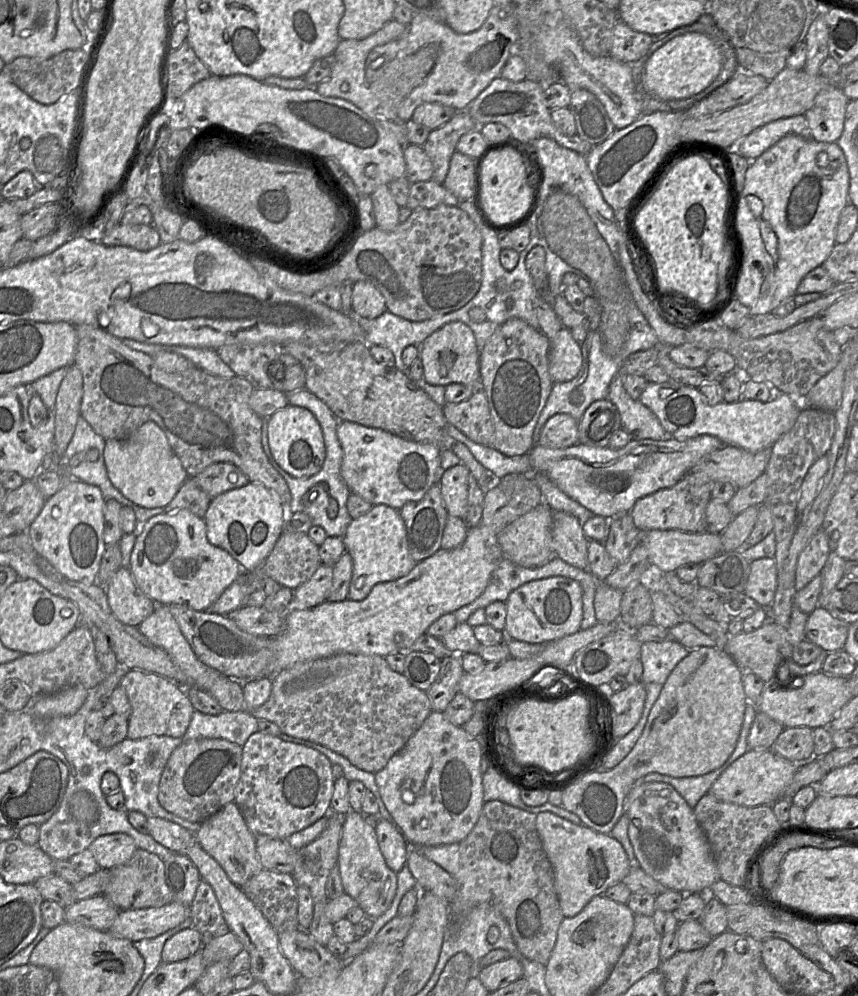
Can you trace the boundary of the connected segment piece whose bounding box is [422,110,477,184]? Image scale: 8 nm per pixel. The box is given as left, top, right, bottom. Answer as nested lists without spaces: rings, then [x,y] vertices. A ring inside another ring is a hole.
[[[461,110],[456,111],[445,124],[430,131],[422,146],[434,167],[432,180],[439,184],[444,182],[459,138],[476,128],[477,124],[470,114]]]

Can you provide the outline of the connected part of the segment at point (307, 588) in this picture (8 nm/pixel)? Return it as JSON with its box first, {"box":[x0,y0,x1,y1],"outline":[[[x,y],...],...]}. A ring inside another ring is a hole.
{"box":[291,564,333,610],"outline":[[[321,564],[308,581],[294,589],[291,609],[305,610],[323,603],[332,582],[333,566]]]}

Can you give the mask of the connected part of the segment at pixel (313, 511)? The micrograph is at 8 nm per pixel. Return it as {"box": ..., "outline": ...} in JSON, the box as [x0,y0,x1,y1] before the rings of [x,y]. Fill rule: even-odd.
{"box":[261,388,353,538],"outline":[[[305,388],[293,392],[288,392],[286,394],[289,404],[304,407],[315,415],[322,429],[326,449],[325,460],[319,472],[309,477],[293,477],[285,470],[283,470],[275,461],[270,451],[268,442],[269,417],[262,417],[261,442],[264,452],[270,464],[285,479],[291,493],[291,502],[287,507],[287,512],[304,512],[311,518],[312,524],[321,526],[328,536],[342,538],[353,518],[348,513],[346,507],[347,499],[351,491],[340,473],[343,459],[343,449],[337,436],[339,420],[322,400],[320,400],[315,394]],[[310,496],[315,497],[308,501],[308,497]]]}

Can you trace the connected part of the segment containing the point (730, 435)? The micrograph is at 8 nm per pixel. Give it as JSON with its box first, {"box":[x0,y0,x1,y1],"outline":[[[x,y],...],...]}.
{"box":[639,381,801,453],"outline":[[[673,381],[649,382],[639,400],[657,416],[672,438],[683,441],[711,435],[721,440],[724,445],[737,446],[751,453],[770,449],[793,427],[801,410],[800,401],[785,393],[775,393],[768,402],[740,398],[732,403],[722,401],[710,405],[698,388]]]}

